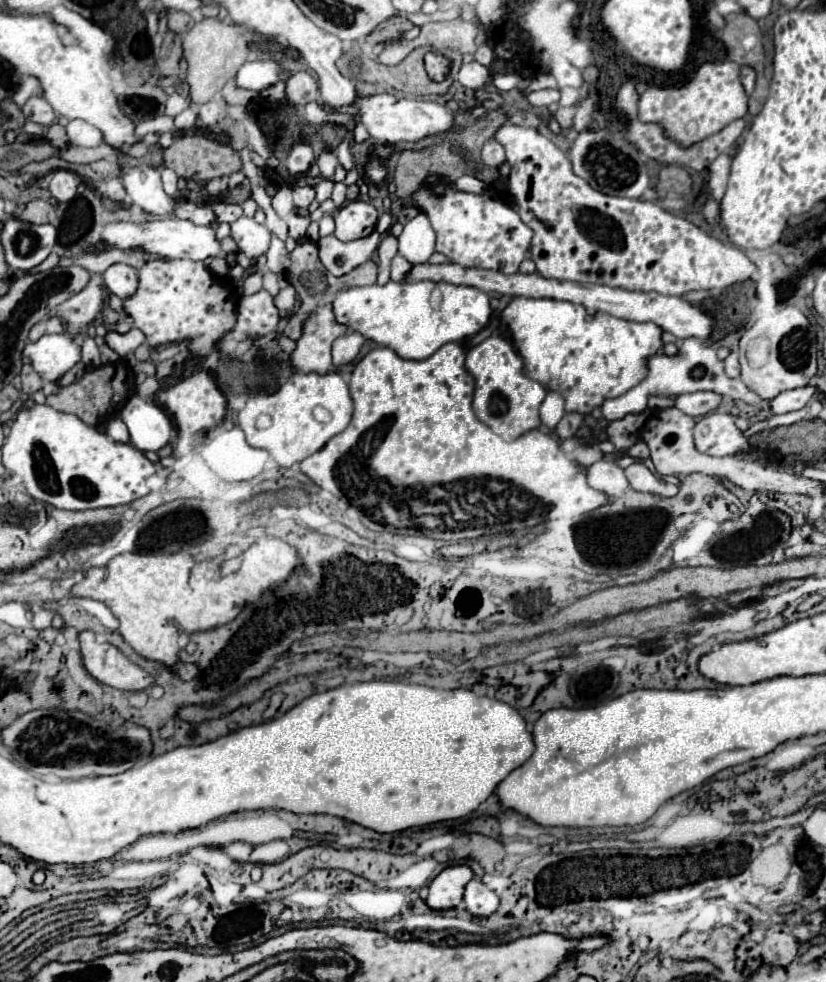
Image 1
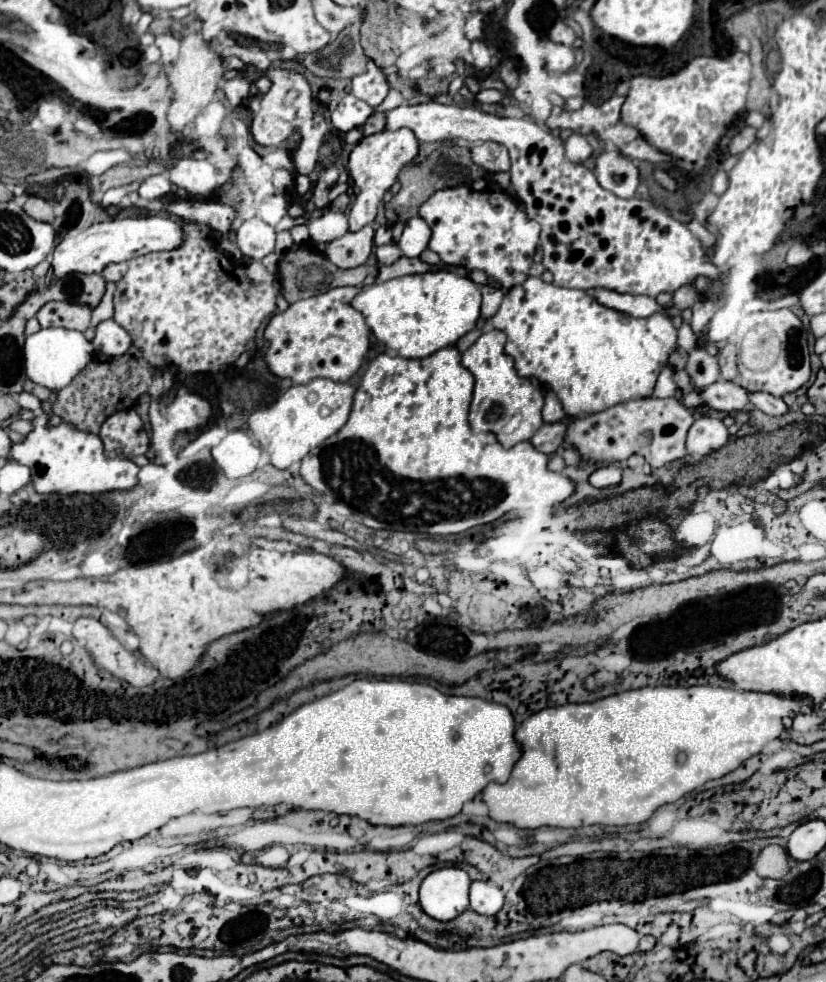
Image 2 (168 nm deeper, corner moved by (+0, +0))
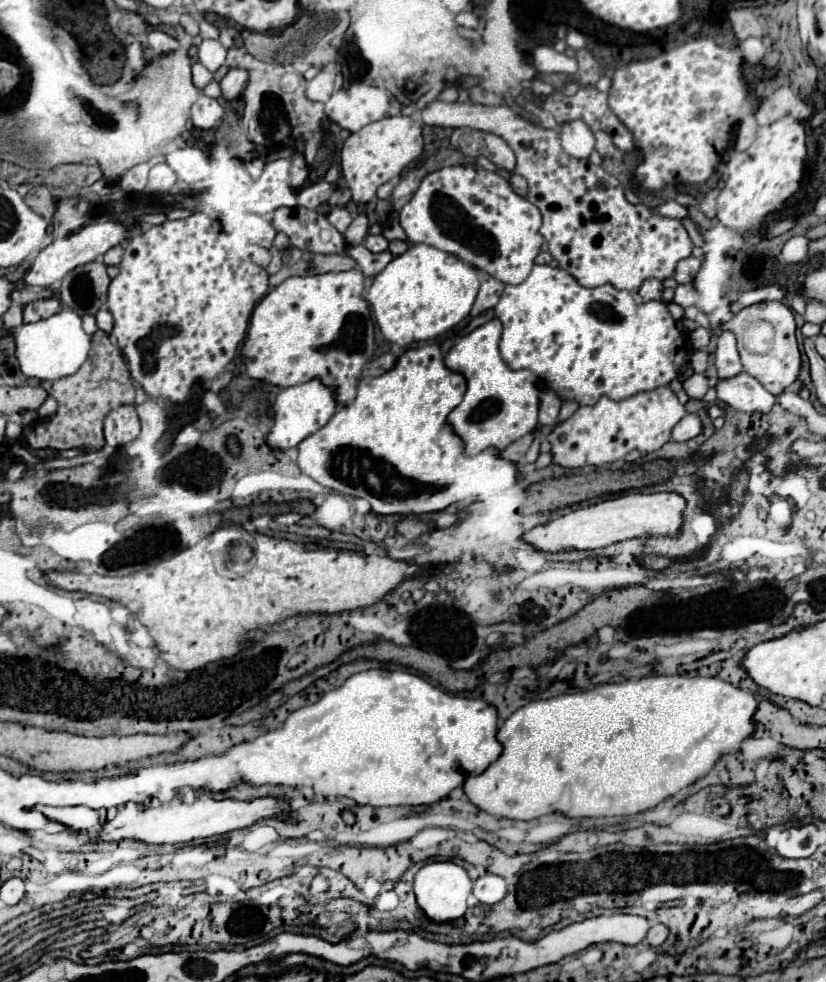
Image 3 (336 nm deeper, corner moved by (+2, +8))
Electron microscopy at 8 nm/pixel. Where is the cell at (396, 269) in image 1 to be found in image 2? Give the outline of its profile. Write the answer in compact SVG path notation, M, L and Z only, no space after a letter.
M386 244L386 246L378 246L378 248L376 248L376 258L378 258L378 262L384 264L384 266L394 264L400 256L402 256L402 252L400 252L400 248L398 248L396 244Z

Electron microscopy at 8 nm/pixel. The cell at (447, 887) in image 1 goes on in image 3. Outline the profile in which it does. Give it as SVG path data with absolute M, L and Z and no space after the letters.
M430 862L414 878L414 894L418 906L432 922L452 922L464 916L468 910L468 896L472 892L472 880L466 870L454 862Z

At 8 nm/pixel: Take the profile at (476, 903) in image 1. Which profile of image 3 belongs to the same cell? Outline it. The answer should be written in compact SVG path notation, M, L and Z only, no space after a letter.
M484 874L474 882L474 896L486 904L486 906L494 906L496 902L500 902L506 896L506 882L502 876L494 876L494 874Z

